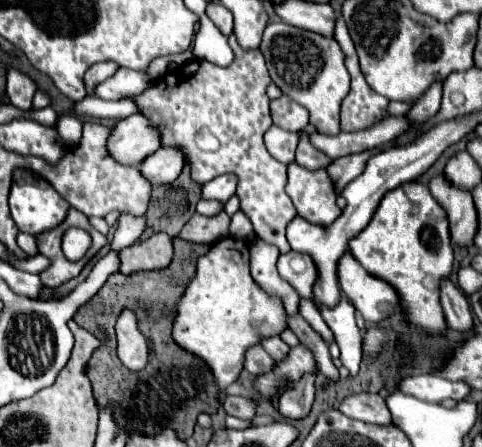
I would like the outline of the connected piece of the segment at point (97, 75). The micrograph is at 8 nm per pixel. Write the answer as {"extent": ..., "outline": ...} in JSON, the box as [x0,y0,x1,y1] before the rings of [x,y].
{"extent":[85,62,119,96],"outline":[[[99,62],[99,64],[93,64],[93,66],[87,70],[87,74],[85,74],[85,84],[87,84],[89,96],[91,96],[93,88],[95,88],[95,84],[111,78],[111,76],[117,72],[117,68],[119,68],[119,66],[117,66],[115,62]]]}

